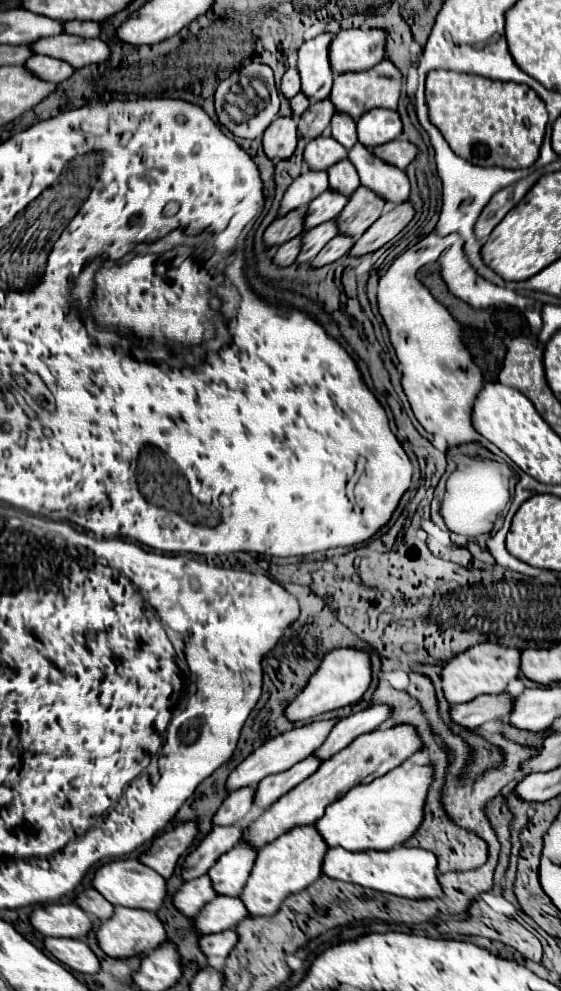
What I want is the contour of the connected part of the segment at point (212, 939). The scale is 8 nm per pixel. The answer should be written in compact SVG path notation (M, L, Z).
M233 930L227 932L219 932L219 934L211 934L211 936L203 936L197 944L199 950L207 956L227 956L231 952L231 948L235 946L237 934Z

